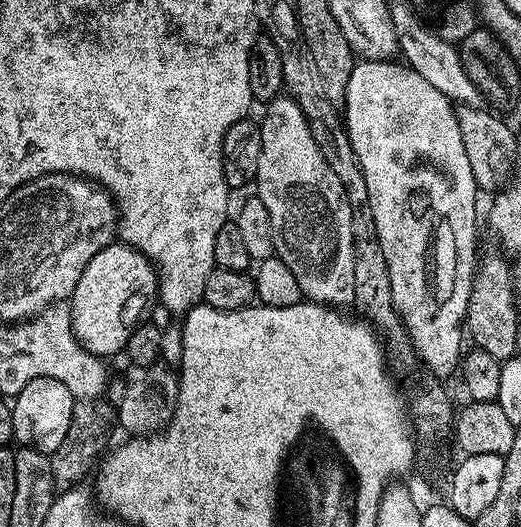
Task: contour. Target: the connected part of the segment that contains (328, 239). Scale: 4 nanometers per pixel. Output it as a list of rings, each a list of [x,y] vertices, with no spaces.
[[[281,94],[267,101],[265,108],[264,120],[259,121],[262,158],[258,158],[254,192],[270,214],[272,247],[298,278],[301,297],[329,306],[336,304],[343,296],[351,297],[356,287],[346,190],[322,158],[300,103],[291,95]]]

